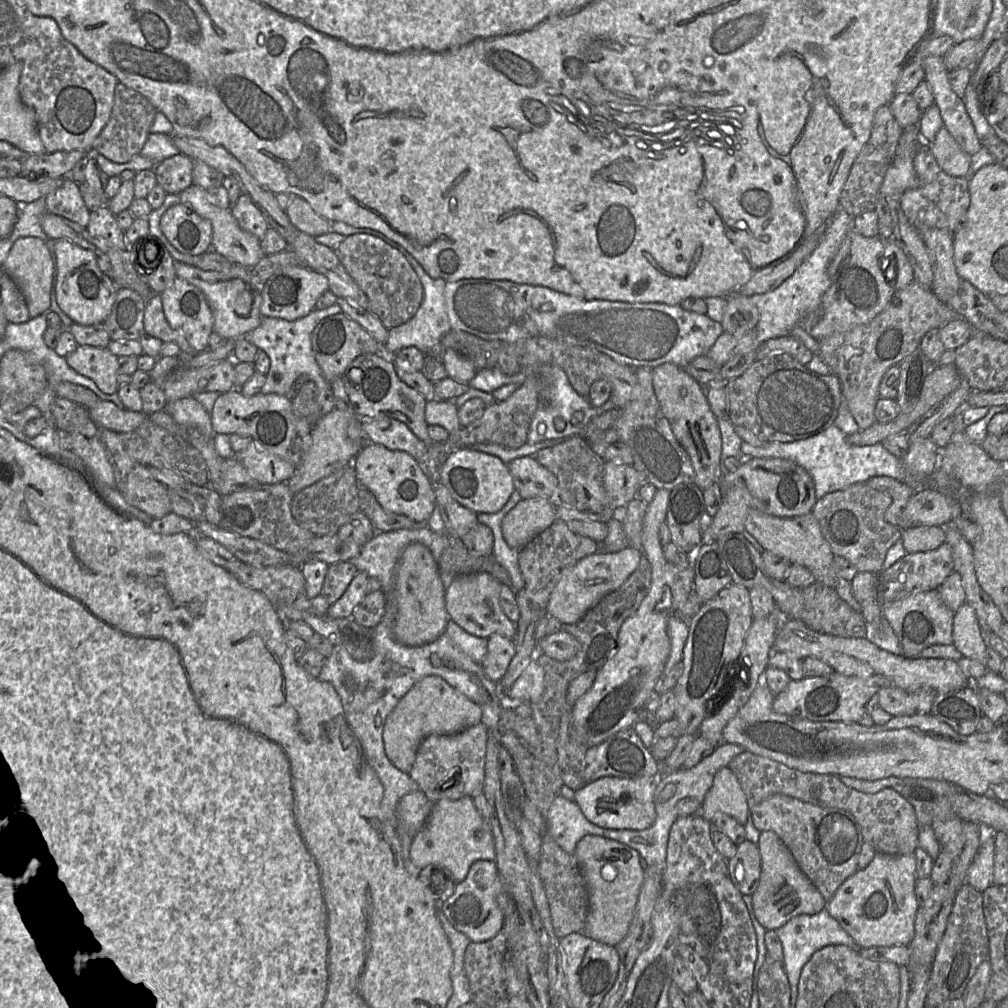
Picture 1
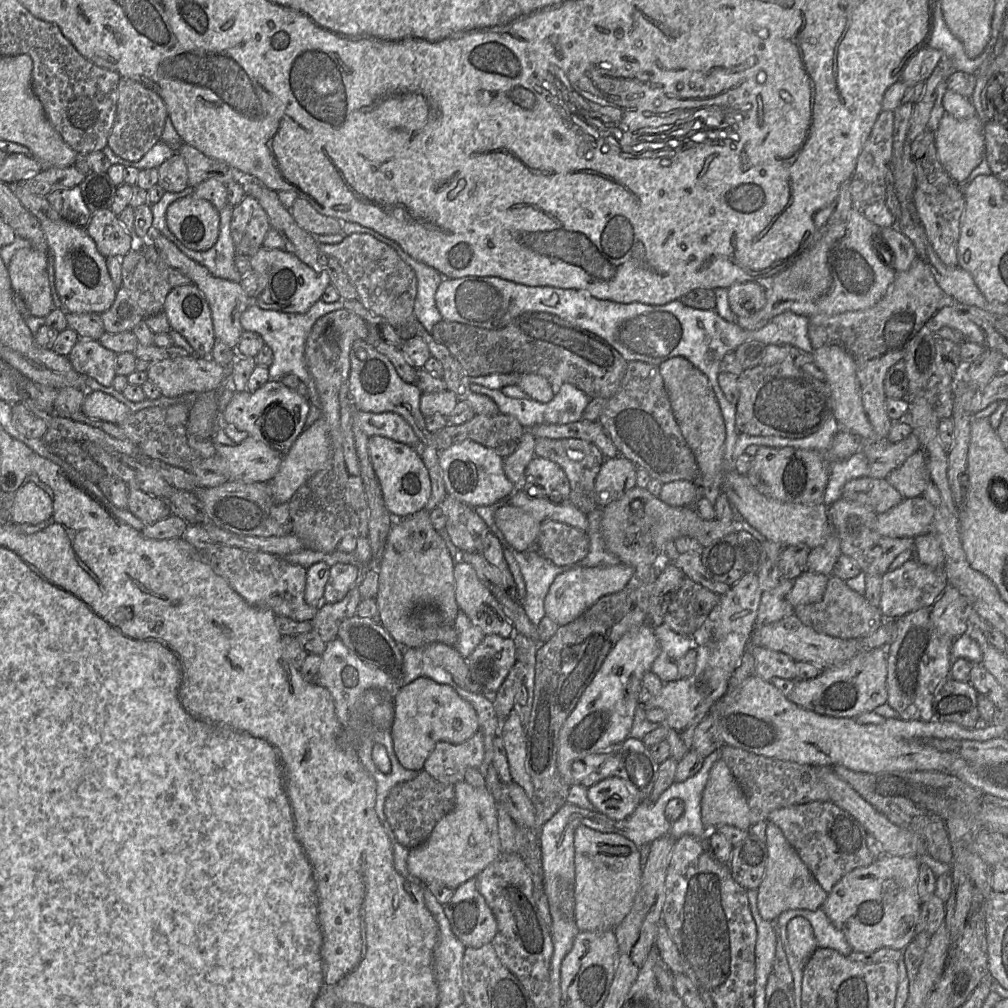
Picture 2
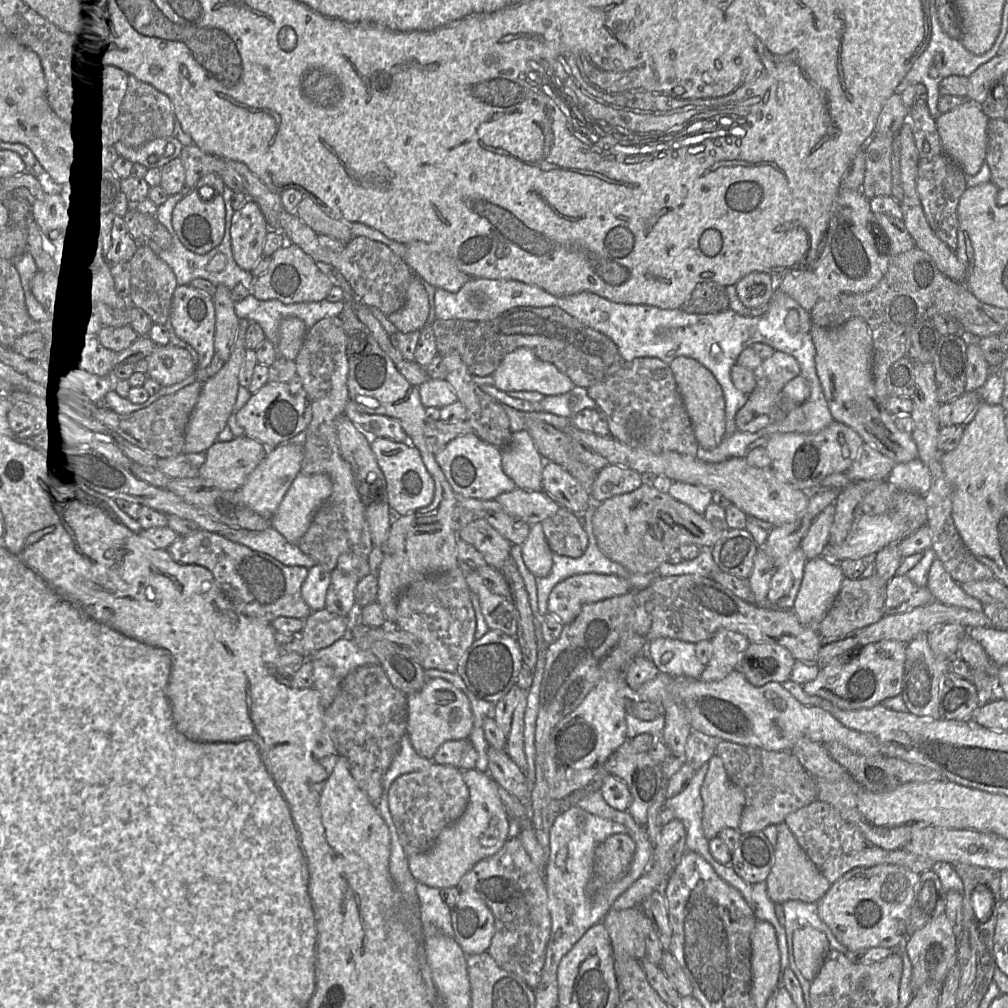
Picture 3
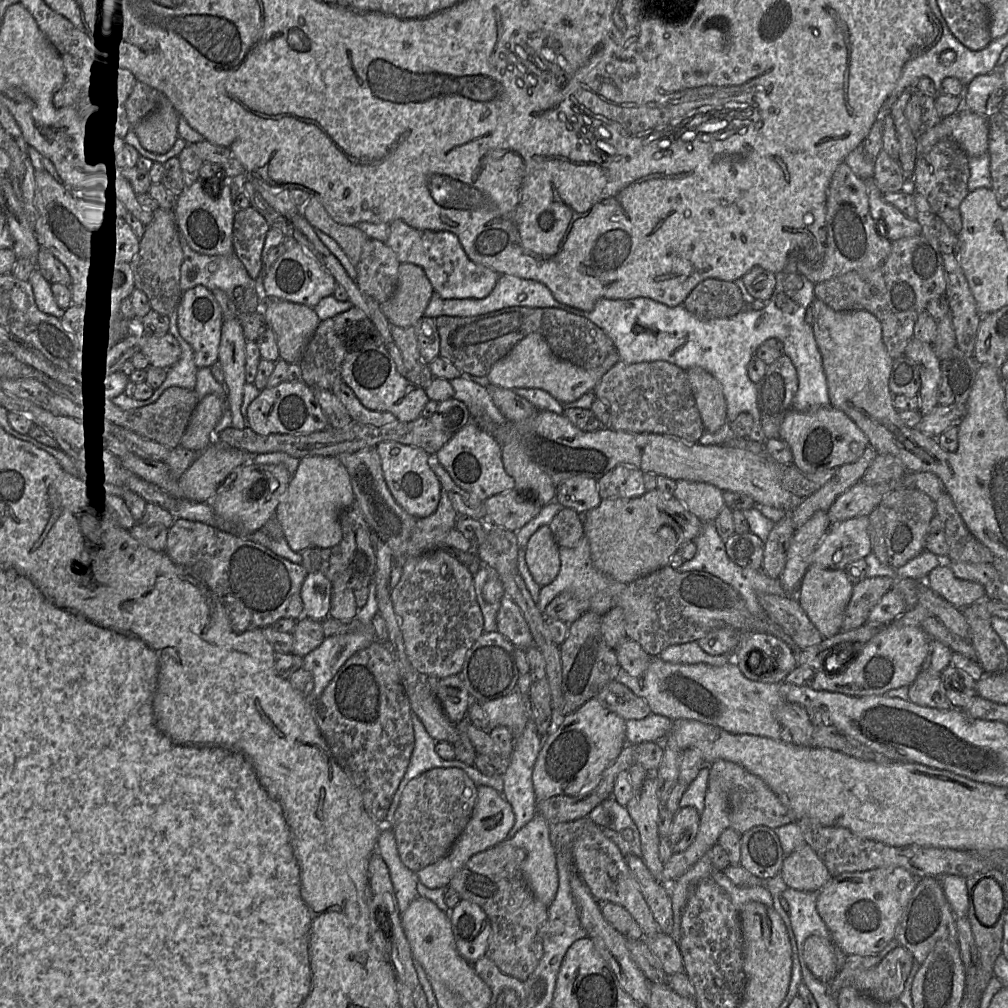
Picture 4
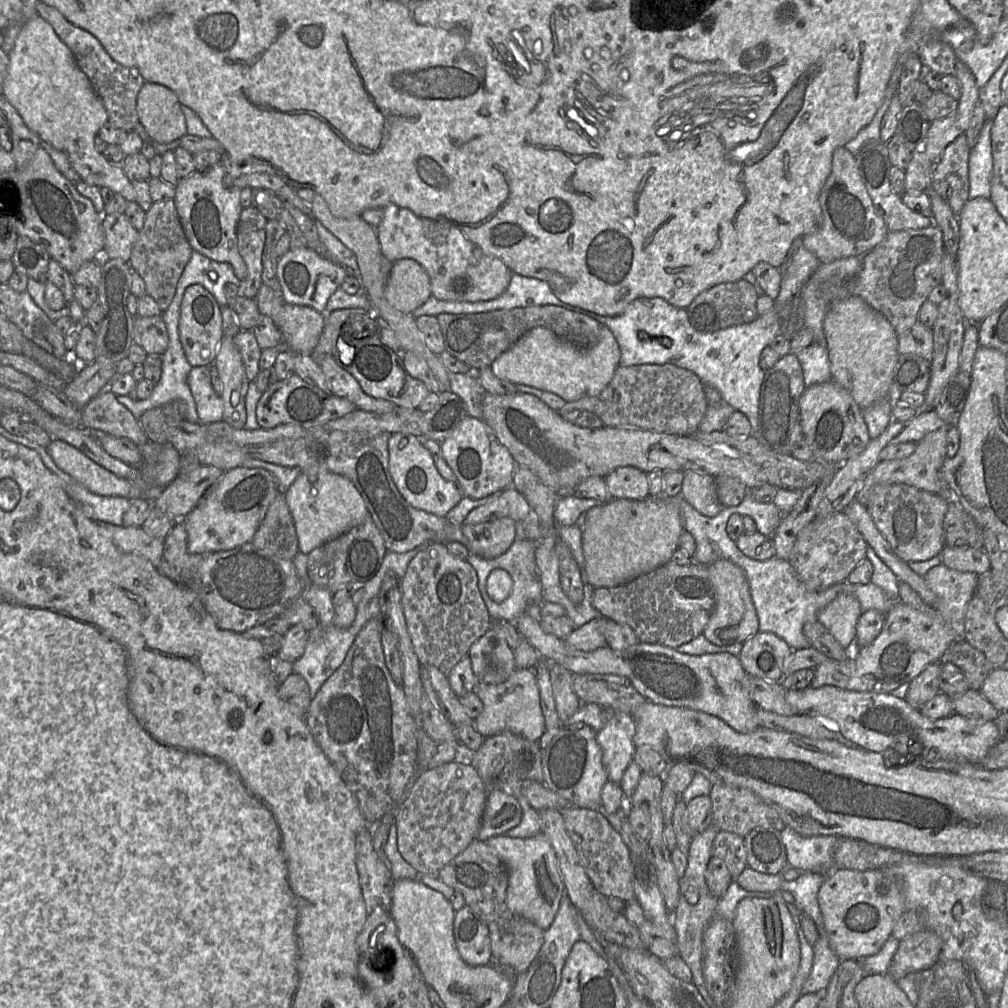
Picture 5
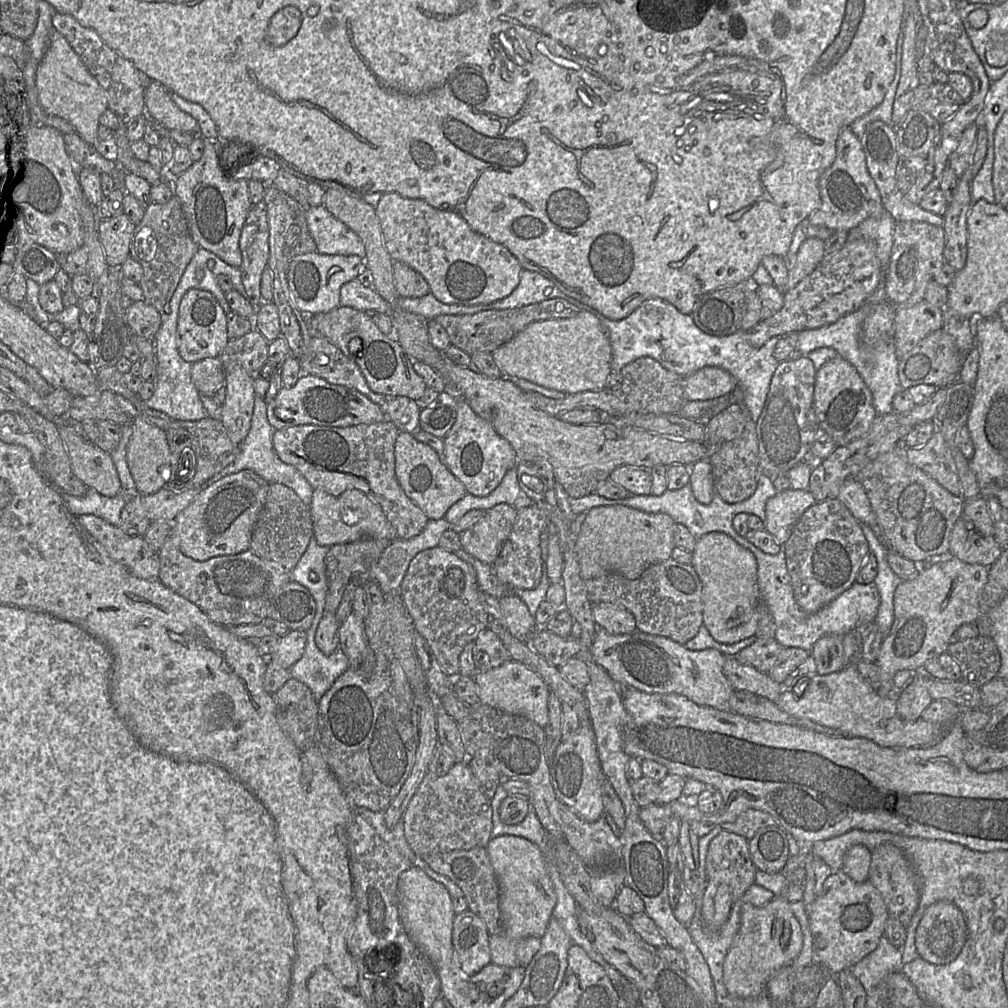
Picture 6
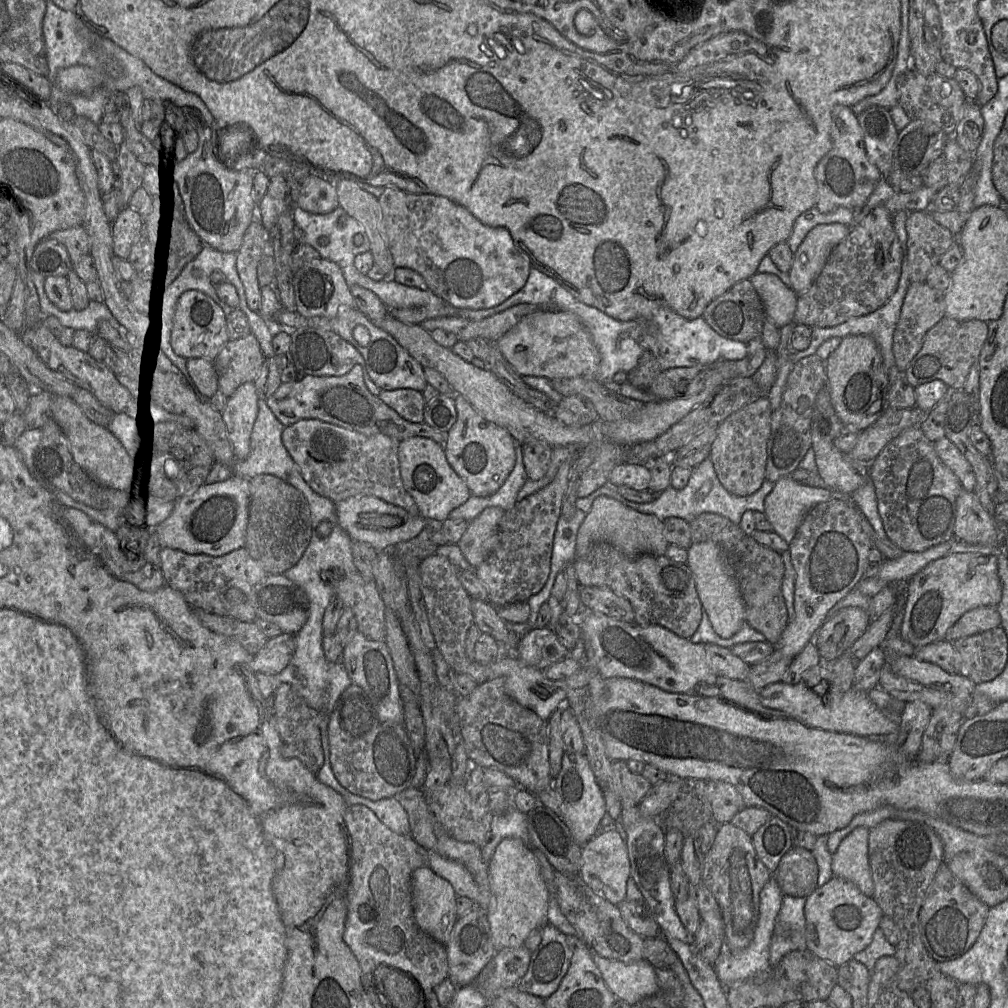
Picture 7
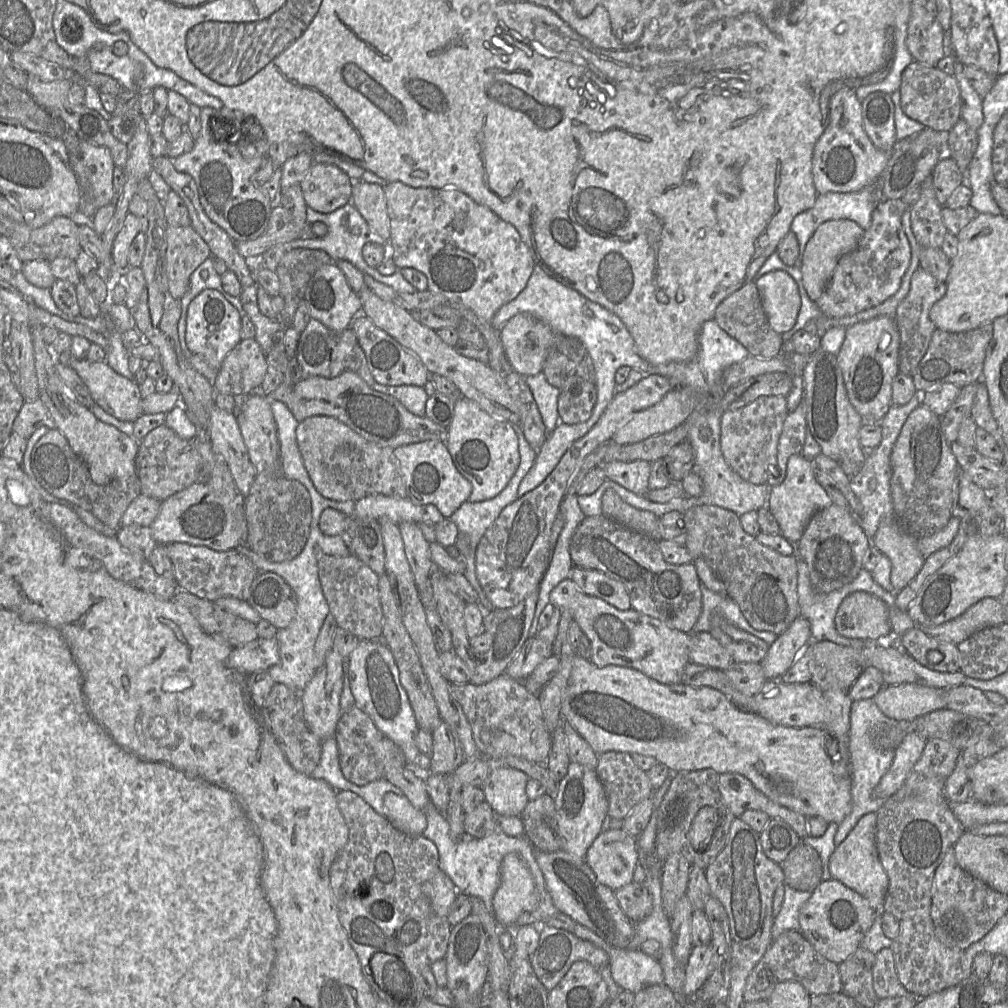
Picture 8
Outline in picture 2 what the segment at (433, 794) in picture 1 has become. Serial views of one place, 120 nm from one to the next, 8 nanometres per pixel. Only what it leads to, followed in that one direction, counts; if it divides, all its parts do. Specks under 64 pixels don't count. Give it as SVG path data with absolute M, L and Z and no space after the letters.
M477 731L468 740L452 744L438 742L425 761L425 770L444 784L455 785L465 779L469 768L479 768L484 760L484 739Z

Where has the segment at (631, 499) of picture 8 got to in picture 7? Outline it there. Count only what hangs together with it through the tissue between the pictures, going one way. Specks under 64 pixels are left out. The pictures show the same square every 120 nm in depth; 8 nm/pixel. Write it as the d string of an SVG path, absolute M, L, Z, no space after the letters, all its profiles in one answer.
M708 457L692 469L692 475L685 488L676 490L672 487L669 487L658 494L658 496L649 503L636 503L627 500L618 493L618 486L614 486L609 481L591 495L585 498L577 498L576 508L588 514L596 498L599 496L608 496L620 501L627 507L632 508L640 513L655 515L662 521L665 521L670 517L678 517L687 521L688 523L691 523L700 514L710 512L724 516L734 524L739 525L742 516L746 511L765 512L765 499L773 490L774 486L775 483L765 479L761 488L754 494L745 497L735 496L729 493L723 487L716 475L713 462L711 458Z

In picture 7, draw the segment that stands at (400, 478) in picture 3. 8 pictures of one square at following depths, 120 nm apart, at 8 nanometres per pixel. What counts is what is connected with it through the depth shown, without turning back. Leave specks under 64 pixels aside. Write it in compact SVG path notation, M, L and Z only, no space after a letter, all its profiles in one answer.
M410 437L399 443L398 461L405 490L416 503L420 515L430 522L442 523L452 510L472 495L462 478L447 461L444 446L425 437Z

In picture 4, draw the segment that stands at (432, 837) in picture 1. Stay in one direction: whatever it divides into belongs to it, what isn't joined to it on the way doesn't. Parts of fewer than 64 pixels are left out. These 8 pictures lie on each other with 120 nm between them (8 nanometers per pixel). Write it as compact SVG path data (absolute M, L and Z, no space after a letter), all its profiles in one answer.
M477 786L477 800L465 829L455 840L445 857L415 872L419 881L428 888L447 888L451 879L473 855L506 840L507 834L514 823L515 815L513 809L502 793L489 786Z

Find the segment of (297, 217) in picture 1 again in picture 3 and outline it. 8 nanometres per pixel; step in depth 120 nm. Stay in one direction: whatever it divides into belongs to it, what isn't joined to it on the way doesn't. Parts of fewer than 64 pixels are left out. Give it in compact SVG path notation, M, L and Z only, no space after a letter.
M303 197L296 209L296 215L318 235L323 234L338 239L344 244L353 237L350 224L329 217L309 197Z

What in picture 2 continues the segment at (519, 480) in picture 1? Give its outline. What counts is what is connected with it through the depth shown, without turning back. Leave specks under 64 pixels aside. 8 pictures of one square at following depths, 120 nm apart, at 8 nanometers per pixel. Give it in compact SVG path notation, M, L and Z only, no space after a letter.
M535 456L525 470L525 486L522 490L531 496L562 503L568 501L570 483L558 464Z

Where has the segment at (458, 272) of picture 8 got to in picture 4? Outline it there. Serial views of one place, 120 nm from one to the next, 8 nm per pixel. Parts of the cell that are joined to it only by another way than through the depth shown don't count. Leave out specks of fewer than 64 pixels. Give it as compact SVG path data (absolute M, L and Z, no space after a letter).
M402 220L390 223L389 229L390 234L385 244L394 251L398 261L420 266L434 291L442 298L484 298L496 286L499 274L491 268L471 261L458 237L452 232L418 230Z

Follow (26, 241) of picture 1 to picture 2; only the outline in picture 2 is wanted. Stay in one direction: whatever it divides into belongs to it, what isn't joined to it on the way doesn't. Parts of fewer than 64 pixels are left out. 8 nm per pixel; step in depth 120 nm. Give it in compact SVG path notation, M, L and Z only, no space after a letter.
M21 248L7 267L12 288L22 296L30 314L44 317L56 308L50 290L46 252Z

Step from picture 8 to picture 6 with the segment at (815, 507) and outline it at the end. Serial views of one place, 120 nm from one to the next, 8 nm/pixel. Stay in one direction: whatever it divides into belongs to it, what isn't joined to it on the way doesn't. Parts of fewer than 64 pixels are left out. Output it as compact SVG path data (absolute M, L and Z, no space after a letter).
M788 489L778 492L766 503L765 530L778 544L784 546L797 521L816 503L807 490Z

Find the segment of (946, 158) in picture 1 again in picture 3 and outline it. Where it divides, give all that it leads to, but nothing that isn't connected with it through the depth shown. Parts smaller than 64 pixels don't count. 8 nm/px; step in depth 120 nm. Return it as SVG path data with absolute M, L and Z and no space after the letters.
M966 100L952 110L939 114L936 118L942 152L958 163L965 175L975 175L985 161L988 121L989 118L981 106L970 100Z

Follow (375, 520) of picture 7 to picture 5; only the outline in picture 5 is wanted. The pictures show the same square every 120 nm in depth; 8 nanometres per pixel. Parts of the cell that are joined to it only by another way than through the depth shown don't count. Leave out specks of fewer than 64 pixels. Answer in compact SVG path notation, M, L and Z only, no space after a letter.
M301 472L283 494L295 525L299 552L304 554L338 538L370 516L353 483L333 472L320 475L316 480Z

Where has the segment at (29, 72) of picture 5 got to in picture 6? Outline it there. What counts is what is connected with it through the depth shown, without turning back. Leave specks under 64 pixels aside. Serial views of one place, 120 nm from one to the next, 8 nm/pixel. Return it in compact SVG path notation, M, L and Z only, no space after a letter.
M56 29L52 31L45 54L37 66L36 89L39 103L48 114L61 117L68 121L75 128L75 133L89 145L95 147L99 117L108 109L107 93L88 71L69 42Z

